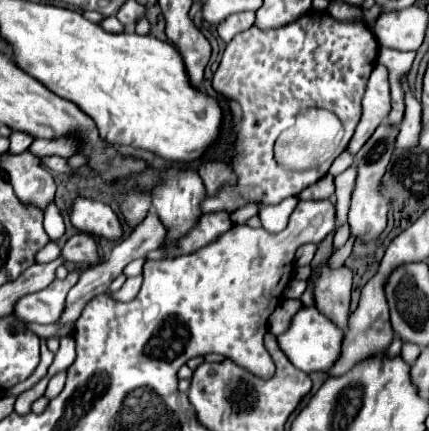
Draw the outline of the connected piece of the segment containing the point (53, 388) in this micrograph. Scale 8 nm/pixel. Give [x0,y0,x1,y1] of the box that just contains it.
[45,371,67,399]

